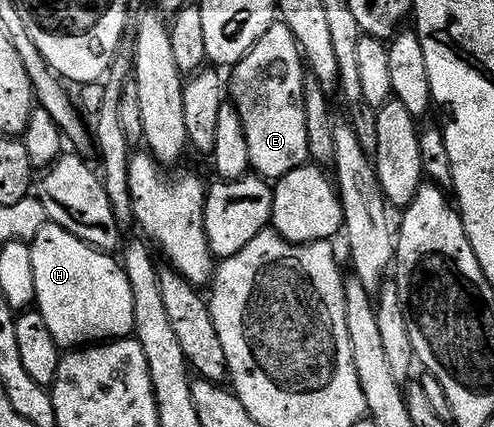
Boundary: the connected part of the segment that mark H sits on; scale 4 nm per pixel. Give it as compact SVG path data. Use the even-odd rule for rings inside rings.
M47 222L34 239L29 241L32 254L32 278L34 279L34 304L36 311L48 322L52 338L59 349L73 350L91 342L105 342L115 338L126 338L133 333L132 290L121 263L111 253L101 252L68 234L60 226Z

